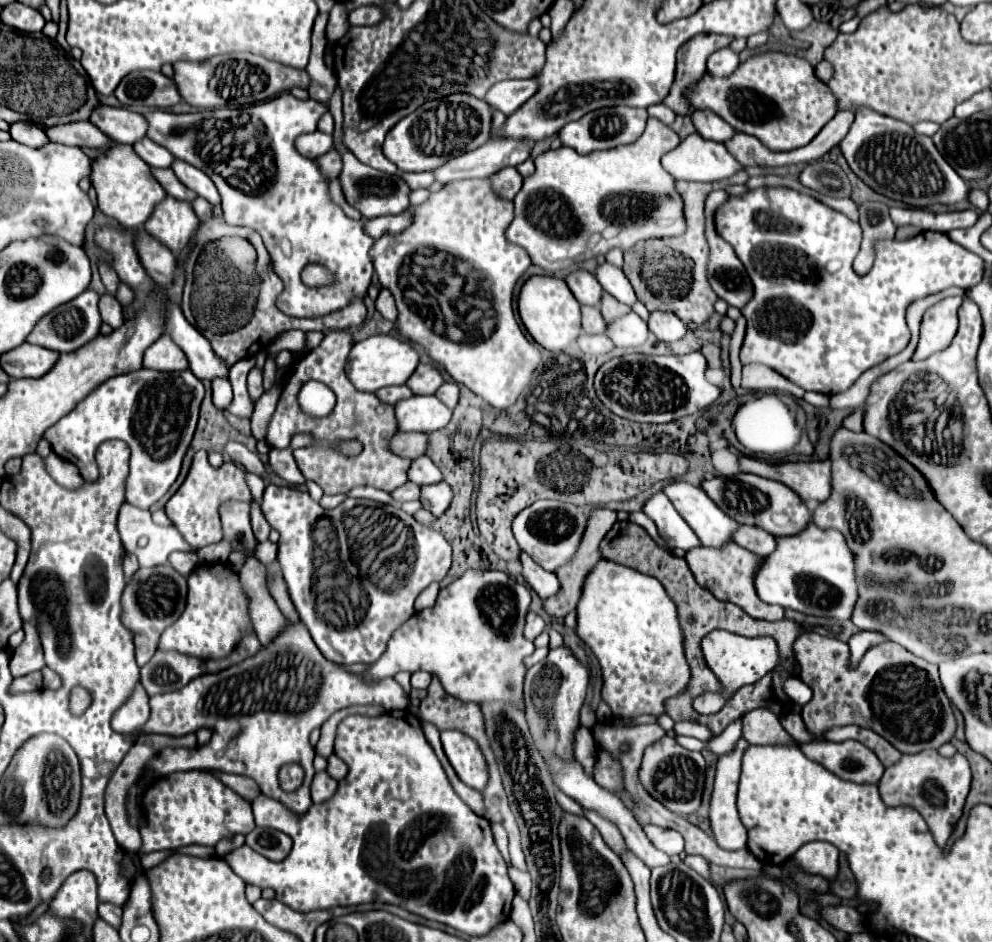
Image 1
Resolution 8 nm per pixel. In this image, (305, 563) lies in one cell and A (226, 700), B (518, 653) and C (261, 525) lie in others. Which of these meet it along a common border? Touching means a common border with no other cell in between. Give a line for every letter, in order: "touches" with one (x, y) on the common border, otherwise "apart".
A: touches (318, 647)
B: touches (390, 637)
C: touches (264, 516)

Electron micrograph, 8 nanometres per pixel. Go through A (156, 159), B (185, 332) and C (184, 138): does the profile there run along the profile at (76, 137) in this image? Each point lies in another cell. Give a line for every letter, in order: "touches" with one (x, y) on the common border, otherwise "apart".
A: apart
B: apart
C: apart

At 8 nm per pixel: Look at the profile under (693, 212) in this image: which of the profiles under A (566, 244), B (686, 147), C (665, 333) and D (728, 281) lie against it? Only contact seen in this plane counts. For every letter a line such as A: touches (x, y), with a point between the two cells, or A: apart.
A: touches (681, 214)
B: touches (709, 181)
C: touches (673, 314)
D: touches (707, 243)

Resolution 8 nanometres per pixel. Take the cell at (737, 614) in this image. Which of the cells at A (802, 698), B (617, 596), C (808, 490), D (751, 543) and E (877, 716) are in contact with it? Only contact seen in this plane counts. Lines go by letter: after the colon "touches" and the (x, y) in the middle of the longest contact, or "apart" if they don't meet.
A: touches (784, 690)
B: touches (676, 615)
C: apart
D: apart
E: touches (793, 654)

